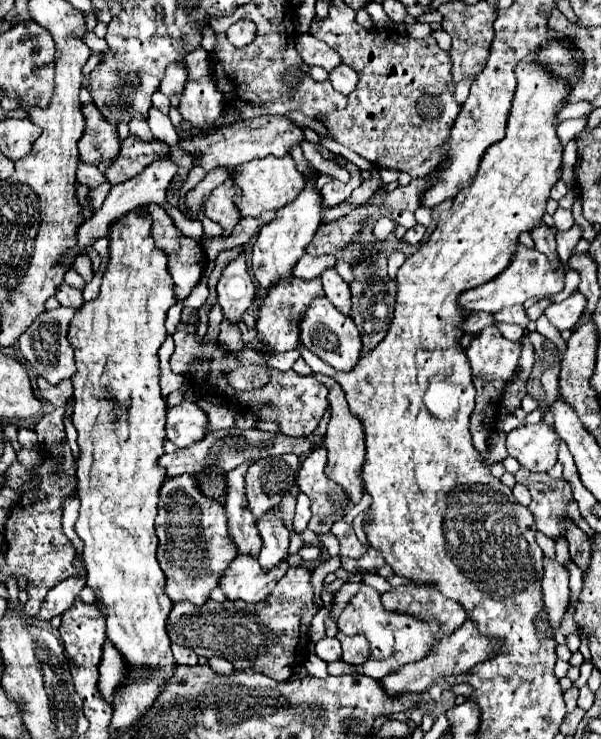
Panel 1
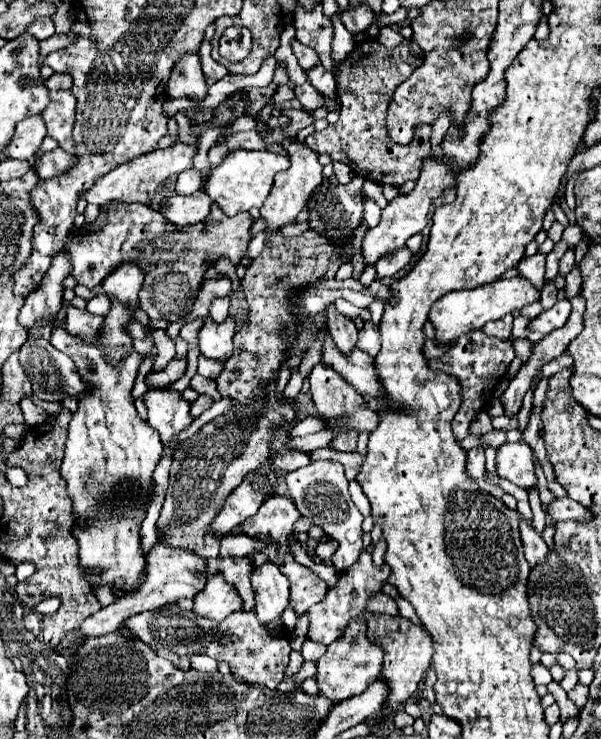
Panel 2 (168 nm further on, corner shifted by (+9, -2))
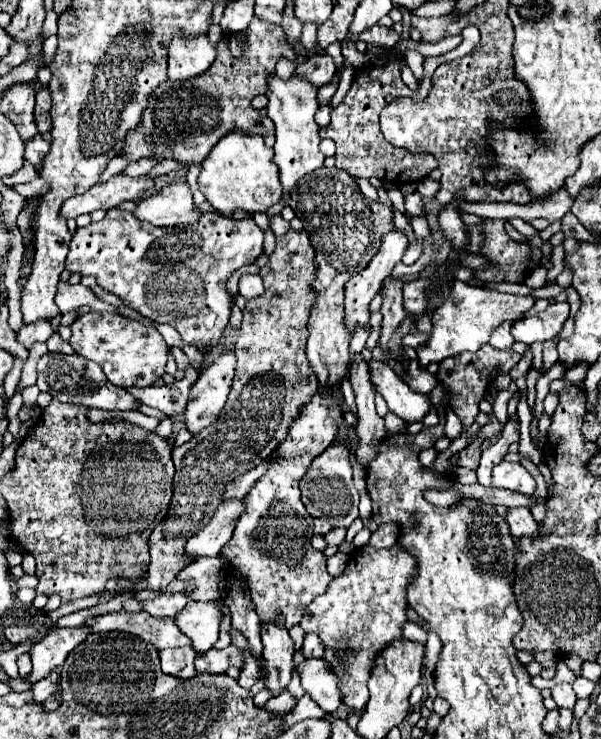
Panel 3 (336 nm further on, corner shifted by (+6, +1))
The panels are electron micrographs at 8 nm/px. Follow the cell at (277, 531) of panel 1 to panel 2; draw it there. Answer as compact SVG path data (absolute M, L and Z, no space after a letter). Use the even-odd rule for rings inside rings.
M265 563L253 569L251 583L255 591L255 601L257 601L255 613L259 623L267 627L269 635L283 637L281 613L289 603L289 581L283 579L281 571L273 563Z

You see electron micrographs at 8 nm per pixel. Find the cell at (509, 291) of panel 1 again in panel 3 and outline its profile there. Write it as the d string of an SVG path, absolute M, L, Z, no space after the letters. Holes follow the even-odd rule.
M456 282L450 294L450 300L442 304L434 314L432 314L432 334L430 340L422 346L416 348L418 352L418 362L422 368L426 368L430 362L440 362L448 356L456 356L460 352L476 352L480 350L488 338L490 332L506 322L506 320L520 320L526 310L534 306L532 296L514 296L506 292L498 292L492 288L482 288L482 286L470 286L464 282Z

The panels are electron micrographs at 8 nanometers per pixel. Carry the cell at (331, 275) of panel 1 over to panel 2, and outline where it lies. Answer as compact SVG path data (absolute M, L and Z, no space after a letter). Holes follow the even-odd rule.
M329 305L327 311L329 311L329 315L327 315L329 333L335 341L335 345L339 347L339 351L343 351L343 355L349 355L357 347L357 327L355 327L355 323L351 319L347 319L345 315L341 315L335 309L335 305Z

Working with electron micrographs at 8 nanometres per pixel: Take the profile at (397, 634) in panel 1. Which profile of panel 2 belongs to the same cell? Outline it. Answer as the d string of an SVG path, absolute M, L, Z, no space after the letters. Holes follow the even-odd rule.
M353 621L345 629L343 637L339 641L331 643L327 647L327 653L317 659L315 681L319 685L319 693L325 695L327 699L331 699L333 705L343 699L355 697L355 695L363 693L367 689L367 685L371 685L375 679L379 679L381 663L383 663L383 651L381 651L381 647L373 645L367 639L367 625Z

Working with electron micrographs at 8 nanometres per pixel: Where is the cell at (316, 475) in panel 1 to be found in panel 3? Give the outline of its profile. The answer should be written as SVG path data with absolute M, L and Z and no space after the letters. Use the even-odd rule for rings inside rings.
M332 444L322 452L318 458L312 460L306 476L300 480L300 490L302 490L302 502L308 510L310 516L322 518L330 522L332 526L348 528L358 516L358 490L354 488L352 480L352 466L348 460L348 446L346 444Z

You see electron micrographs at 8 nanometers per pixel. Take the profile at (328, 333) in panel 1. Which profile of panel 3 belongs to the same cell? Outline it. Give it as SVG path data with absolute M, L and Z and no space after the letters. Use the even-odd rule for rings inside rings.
M370 360L370 376L376 392L382 394L390 412L406 422L418 422L430 410L430 400L426 394L418 394L408 388L408 384L398 376L388 364L380 360Z

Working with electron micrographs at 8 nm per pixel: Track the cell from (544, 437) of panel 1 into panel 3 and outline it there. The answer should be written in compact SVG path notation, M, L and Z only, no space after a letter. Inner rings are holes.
M502 460L492 470L492 486L508 488L508 490L522 492L522 494L534 494L536 480L522 464Z

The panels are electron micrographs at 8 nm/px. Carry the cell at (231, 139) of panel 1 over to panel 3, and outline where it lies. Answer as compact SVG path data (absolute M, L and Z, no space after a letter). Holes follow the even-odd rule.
M116 174L108 182L98 182L90 190L80 196L72 196L62 204L62 218L76 218L80 214L90 214L98 208L114 208L120 206L124 200L138 200L148 190L154 188L154 178L150 176L136 176L130 178L128 174Z

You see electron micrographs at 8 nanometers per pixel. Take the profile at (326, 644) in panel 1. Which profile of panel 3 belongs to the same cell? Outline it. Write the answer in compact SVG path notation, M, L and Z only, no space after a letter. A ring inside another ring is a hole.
M306 634L304 644L302 644L302 652L306 658L322 658L324 656L324 644L322 644L322 640L318 640L316 634Z

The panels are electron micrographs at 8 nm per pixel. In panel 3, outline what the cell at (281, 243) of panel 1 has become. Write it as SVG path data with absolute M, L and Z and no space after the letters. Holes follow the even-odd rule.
M294 74L290 80L280 80L278 76L270 76L270 92L268 96L268 116L276 124L276 144L274 144L274 164L280 168L280 182L284 188L282 200L290 198L290 190L298 184L298 180L306 174L312 174L324 164L324 154L320 152L320 136L318 124L314 122L314 114L318 110L314 84L306 80L298 80Z

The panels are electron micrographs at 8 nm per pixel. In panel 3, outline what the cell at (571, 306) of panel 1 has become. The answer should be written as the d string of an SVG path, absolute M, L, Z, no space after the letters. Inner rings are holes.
M552 302L538 316L518 320L512 326L514 340L524 342L524 344L534 344L534 342L546 342L554 338L562 330L568 318L568 310L570 310L568 302Z

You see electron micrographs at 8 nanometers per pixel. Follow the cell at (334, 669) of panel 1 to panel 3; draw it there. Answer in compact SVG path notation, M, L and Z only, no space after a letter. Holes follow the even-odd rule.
M284 690L282 696L270 698L270 700L266 702L266 710L274 712L274 714L286 714L286 712L290 712L290 710L294 708L294 704L296 704L296 698L294 698L288 690Z

